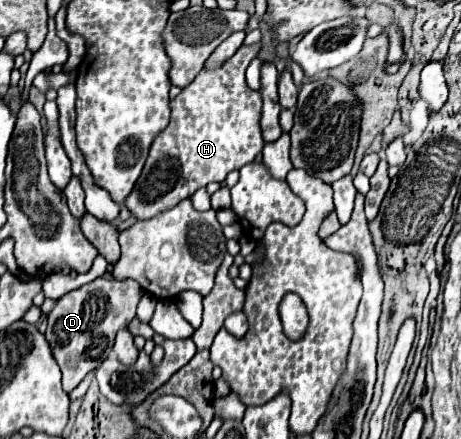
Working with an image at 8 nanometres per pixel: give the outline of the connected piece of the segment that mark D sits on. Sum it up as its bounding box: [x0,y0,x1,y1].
[46,279,142,393]

